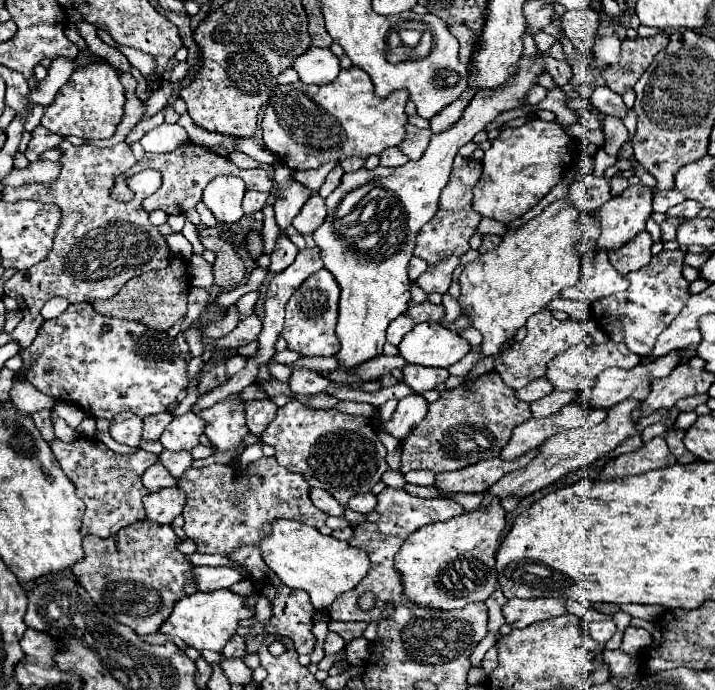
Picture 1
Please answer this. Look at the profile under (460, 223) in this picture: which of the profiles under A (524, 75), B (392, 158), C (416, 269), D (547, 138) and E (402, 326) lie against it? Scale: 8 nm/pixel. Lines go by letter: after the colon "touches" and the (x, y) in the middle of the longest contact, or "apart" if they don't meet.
A: touches (437, 205)
B: apart
C: touches (422, 259)
D: touches (473, 189)
E: apart

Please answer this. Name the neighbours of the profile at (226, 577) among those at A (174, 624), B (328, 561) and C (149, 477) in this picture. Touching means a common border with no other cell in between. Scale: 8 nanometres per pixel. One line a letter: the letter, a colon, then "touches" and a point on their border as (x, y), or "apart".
A: touches (213, 590)
B: apart
C: apart

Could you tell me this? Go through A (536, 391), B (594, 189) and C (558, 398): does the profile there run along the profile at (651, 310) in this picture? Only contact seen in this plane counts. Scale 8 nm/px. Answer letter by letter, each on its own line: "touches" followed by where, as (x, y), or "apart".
A: apart
B: apart
C: apart

